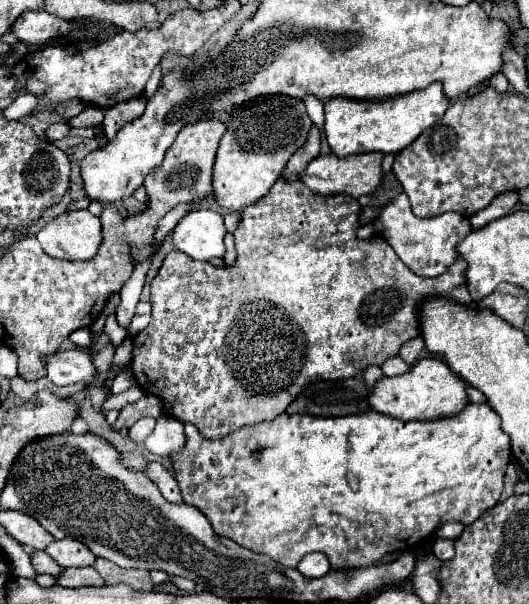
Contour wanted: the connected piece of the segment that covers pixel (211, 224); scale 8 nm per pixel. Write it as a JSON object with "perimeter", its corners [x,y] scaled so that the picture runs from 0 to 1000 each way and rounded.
{"perimeter":[[[399,346],[361,349],[331,376],[327,402],[331,412],[353,419],[372,432],[399,432],[406,425],[425,425],[425,392],[429,379],[422,359]]]}

